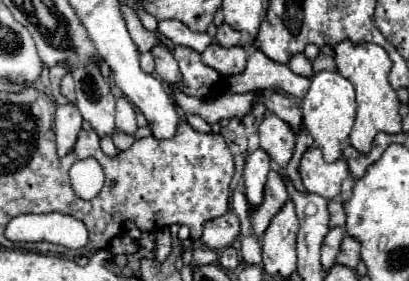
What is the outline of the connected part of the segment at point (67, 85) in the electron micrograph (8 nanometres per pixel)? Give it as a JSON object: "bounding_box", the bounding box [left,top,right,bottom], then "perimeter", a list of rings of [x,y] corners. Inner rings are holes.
{"bounding_box":[61,74,75,104],"perimeter":[[[65,74],[61,80],[61,94],[73,104],[75,102],[75,88],[73,88],[73,76]]]}

